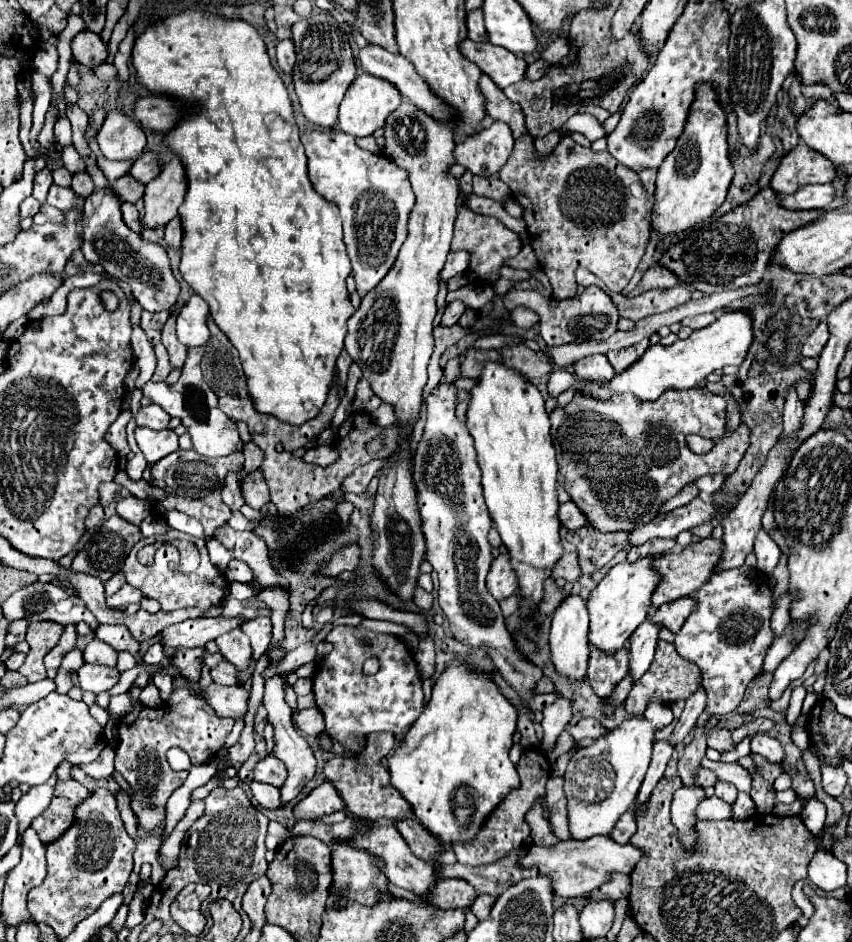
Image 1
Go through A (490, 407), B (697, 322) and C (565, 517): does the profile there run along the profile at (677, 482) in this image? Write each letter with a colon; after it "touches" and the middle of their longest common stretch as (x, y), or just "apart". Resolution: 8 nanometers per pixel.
A: touches (554, 449)
B: apart
C: touches (579, 510)

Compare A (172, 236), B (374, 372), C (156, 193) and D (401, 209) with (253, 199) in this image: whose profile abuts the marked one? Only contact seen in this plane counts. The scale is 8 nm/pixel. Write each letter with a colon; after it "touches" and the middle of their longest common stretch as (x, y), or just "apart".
A: touches (181, 232)
B: touches (347, 328)
C: touches (186, 183)
D: touches (326, 199)

